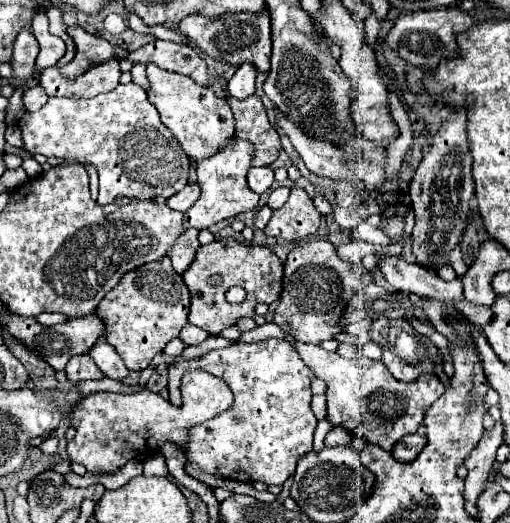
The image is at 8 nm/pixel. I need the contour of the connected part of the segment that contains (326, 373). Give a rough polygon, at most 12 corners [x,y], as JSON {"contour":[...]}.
{"contour":[[294,344],[326,382],[328,420],[390,450],[444,394],[382,362]]}

